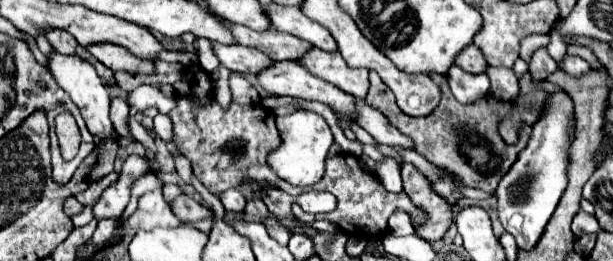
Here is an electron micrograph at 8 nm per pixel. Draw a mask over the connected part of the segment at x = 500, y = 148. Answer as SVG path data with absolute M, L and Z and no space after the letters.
M370 71L370 91L368 91L366 103L370 107L378 109L380 113L384 113L386 119L398 131L412 137L412 141L416 143L416 151L420 155L424 155L430 163L452 169L452 173L458 173L462 183L468 187L476 187L486 193L494 193L500 179L510 171L510 167L518 159L518 153L524 149L522 141L524 141L526 129L522 129L518 145L504 145L504 141L498 137L496 125L498 125L502 113L508 113L512 109L510 103L502 105L500 99L496 99L494 95L488 95L488 97L478 99L476 103L462 105L450 93L446 77L432 75L432 79L440 85L440 89L444 89L444 97L442 97L440 105L436 107L436 111L432 111L432 115L428 115L428 117L414 119L414 117L408 117L404 111L400 111L394 101L394 93L384 85L384 81L378 77L378 73L372 73L372 71Z

